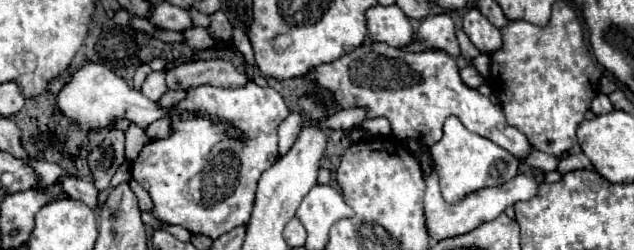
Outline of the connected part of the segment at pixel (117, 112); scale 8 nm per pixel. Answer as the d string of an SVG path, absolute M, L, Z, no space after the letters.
M86 61L78 71L70 75L70 81L64 83L60 93L56 95L56 111L68 117L72 123L76 123L82 131L102 131L108 125L114 125L118 119L128 119L130 123L138 127L148 127L160 117L166 117L168 113L162 111L154 101L146 99L140 91L126 85L122 77L118 77L110 67L104 63Z

